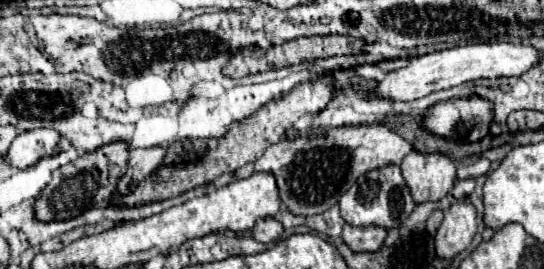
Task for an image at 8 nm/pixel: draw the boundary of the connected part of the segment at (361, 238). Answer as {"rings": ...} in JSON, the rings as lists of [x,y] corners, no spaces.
{"rings":[[[344,225],[342,241],[358,253],[374,253],[384,245],[386,229],[384,227],[352,227]]]}

